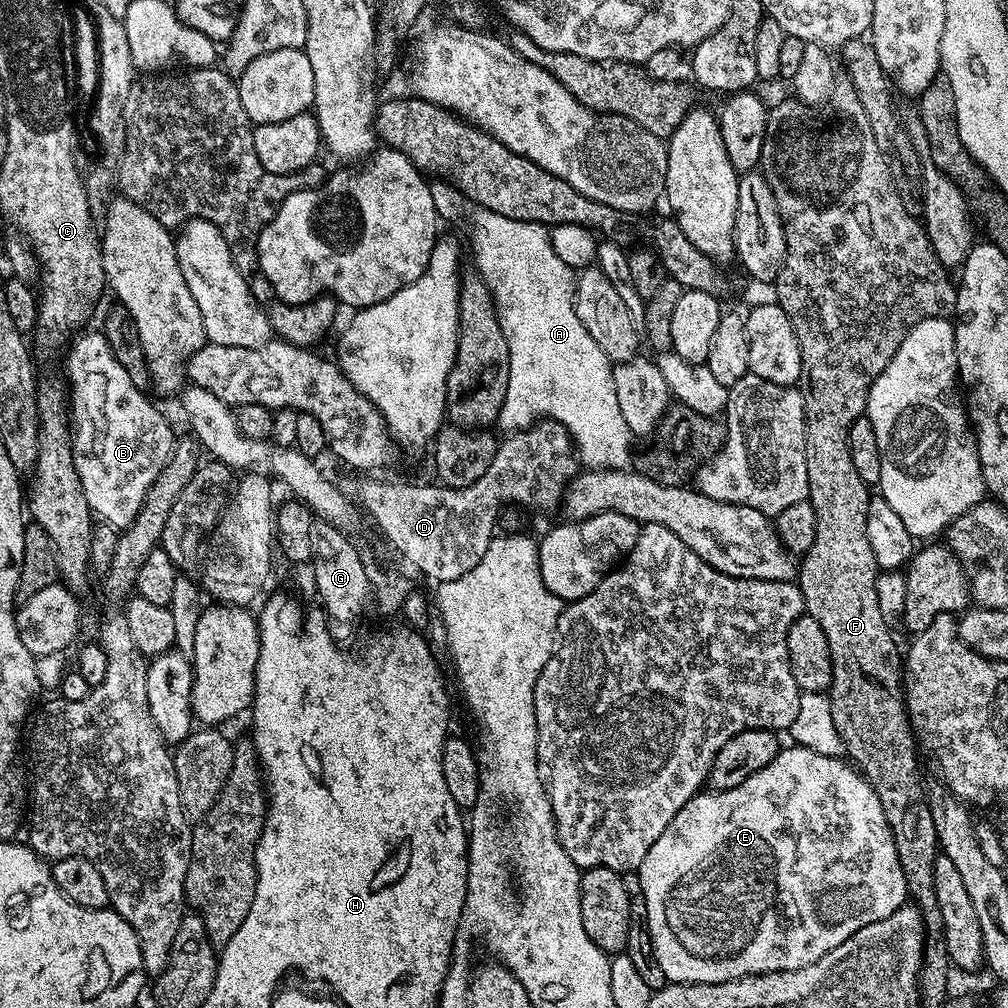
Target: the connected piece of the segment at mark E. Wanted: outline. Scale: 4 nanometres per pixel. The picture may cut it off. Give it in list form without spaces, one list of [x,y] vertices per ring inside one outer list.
[[[799,746],[781,747],[770,766],[758,770],[758,774],[750,774],[746,782],[730,790],[704,790],[692,796],[690,802],[686,802],[686,806],[674,814],[670,826],[662,830],[662,838],[650,846],[650,854],[646,854],[641,862],[638,875],[646,902],[648,933],[654,954],[658,958],[658,966],[662,966],[662,974],[666,974],[668,981],[673,984],[717,984],[743,976],[805,968],[834,950],[834,946],[842,946],[842,942],[846,942],[850,934],[862,930],[862,926],[894,914],[894,910],[901,908],[909,899],[906,878],[898,862],[898,850],[886,822],[886,814],[882,814],[878,794],[874,794],[867,780],[851,763]]]

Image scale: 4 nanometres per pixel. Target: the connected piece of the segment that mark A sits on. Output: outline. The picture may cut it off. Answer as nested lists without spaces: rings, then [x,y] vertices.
[[[436,178],[430,186],[437,217],[468,216],[472,250],[476,254],[475,271],[492,292],[496,317],[502,326],[502,334],[506,334],[506,346],[510,346],[510,382],[506,382],[506,402],[502,402],[499,427],[511,434],[531,428],[541,418],[547,418],[562,425],[572,437],[581,465],[627,469],[634,460],[634,435],[627,428],[618,406],[612,377],[614,364],[602,346],[590,338],[586,326],[582,326],[582,318],[578,318],[574,303],[577,273],[554,252],[549,229],[538,222],[522,222],[518,218],[506,218],[506,214],[494,214],[494,210],[487,210],[462,194],[451,181]]]

